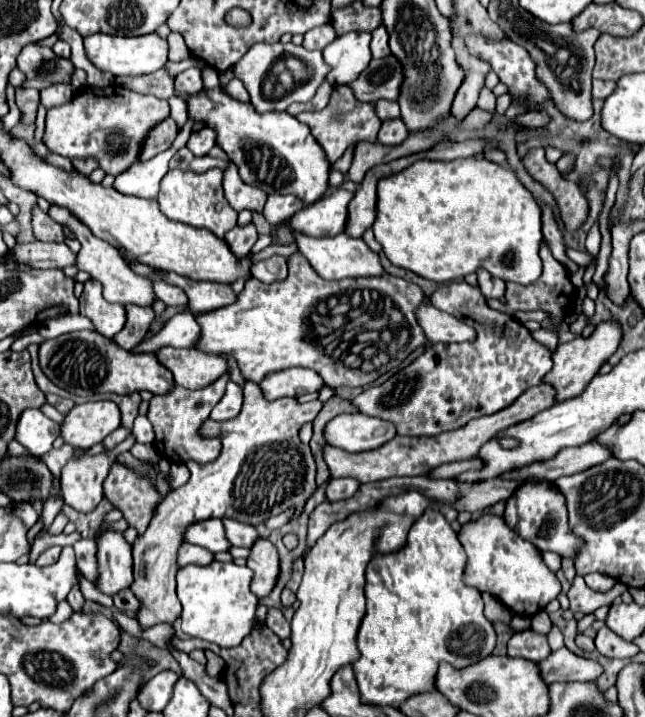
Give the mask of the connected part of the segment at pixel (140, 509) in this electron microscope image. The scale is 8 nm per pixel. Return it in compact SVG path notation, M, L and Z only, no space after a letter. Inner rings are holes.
M113 465L111 475L107 475L105 483L105 497L123 511L123 517L135 527L139 533L145 531L149 519L153 517L155 505L161 501L155 487L147 483L147 479L137 477L133 471L121 465Z

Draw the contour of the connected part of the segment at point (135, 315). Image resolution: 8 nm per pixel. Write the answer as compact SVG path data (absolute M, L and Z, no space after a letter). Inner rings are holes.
M129 305L127 307L127 323L125 327L113 337L113 341L123 347L123 349L133 349L135 345L139 345L147 331L149 331L149 325L153 323L155 319L155 311L153 307L139 307L139 305Z

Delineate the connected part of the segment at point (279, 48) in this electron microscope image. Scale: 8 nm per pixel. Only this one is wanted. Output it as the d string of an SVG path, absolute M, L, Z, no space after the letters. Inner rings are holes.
M257 43L239 59L237 65L231 66L227 71L220 72L219 80L223 87L233 77L239 77L243 81L245 89L251 95L251 103L253 103L255 111L257 113L267 113L267 111L285 111L295 101L299 101L299 103L311 101L317 87L325 79L325 71L329 71L329 67L325 67L321 51L307 51L307 49L297 47L293 43L287 43L287 45L283 45L283 43L273 43L273 45L271 43ZM287 55L293 55L307 65L309 77L305 81L297 83L293 73L285 67L285 57Z

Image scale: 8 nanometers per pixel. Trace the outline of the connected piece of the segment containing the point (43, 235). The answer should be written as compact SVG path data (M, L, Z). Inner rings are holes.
M39 205L33 207L33 217L31 217L31 225L33 225L33 237L37 241L43 241L43 243L51 243L51 241L65 241L65 233L63 233L63 227L59 223L55 223L53 219L49 219L47 213L43 213L39 209Z

